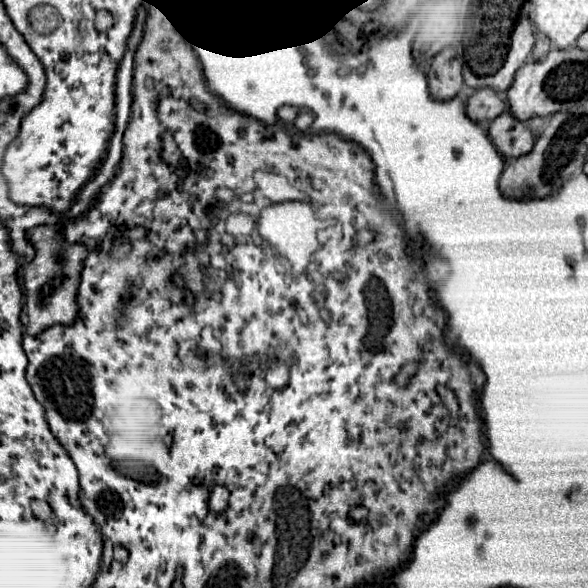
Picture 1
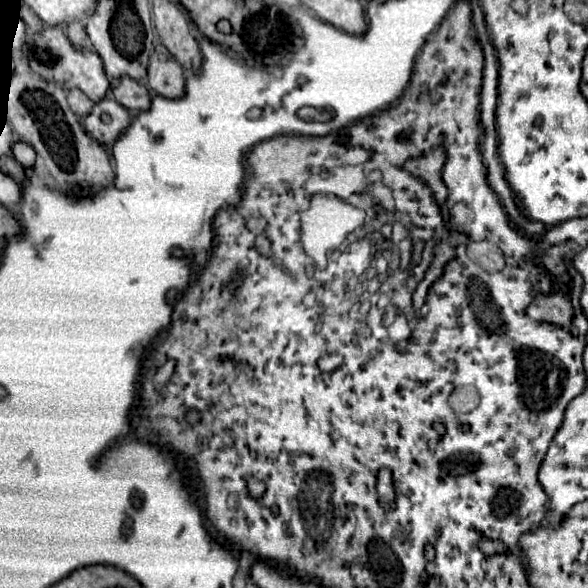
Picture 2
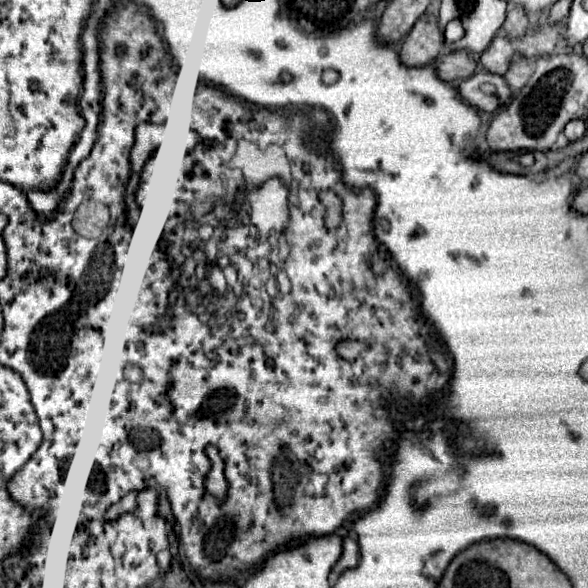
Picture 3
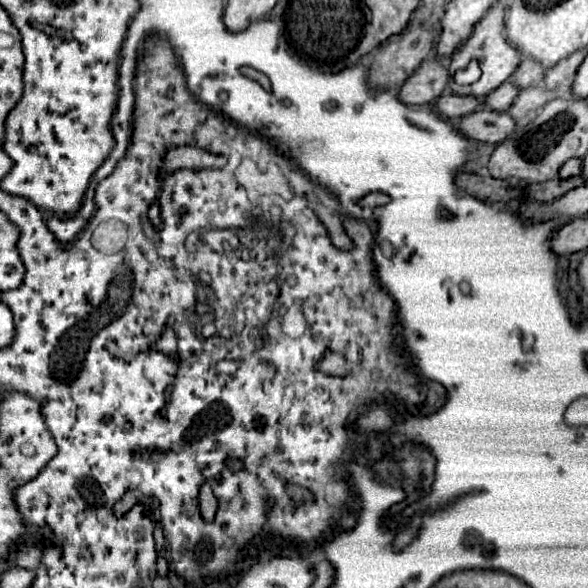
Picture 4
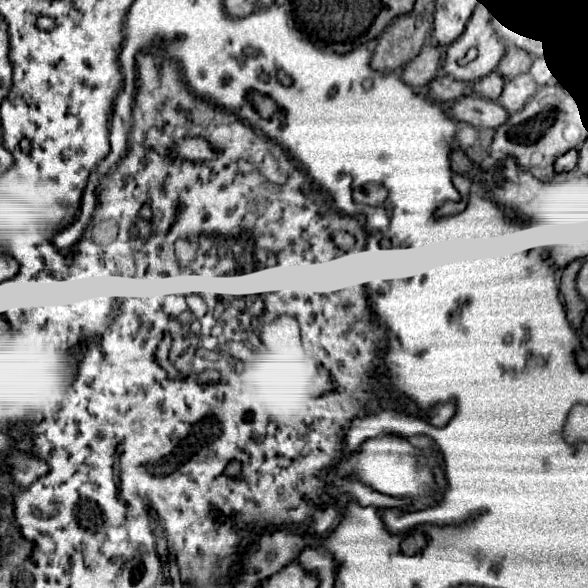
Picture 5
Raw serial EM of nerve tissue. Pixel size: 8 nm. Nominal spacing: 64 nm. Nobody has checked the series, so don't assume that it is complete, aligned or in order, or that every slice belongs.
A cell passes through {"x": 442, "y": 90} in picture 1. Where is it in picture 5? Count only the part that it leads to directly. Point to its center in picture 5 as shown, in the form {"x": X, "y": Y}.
{"x": 423, "y": 69}

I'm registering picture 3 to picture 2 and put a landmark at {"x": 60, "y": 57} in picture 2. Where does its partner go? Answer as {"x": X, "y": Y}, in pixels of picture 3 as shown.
{"x": 537, "y": 35}

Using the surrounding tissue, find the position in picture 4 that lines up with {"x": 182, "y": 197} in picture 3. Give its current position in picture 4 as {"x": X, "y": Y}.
{"x": 181, "y": 211}

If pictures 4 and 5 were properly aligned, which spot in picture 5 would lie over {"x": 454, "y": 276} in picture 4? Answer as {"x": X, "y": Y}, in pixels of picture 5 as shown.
{"x": 457, "y": 291}

